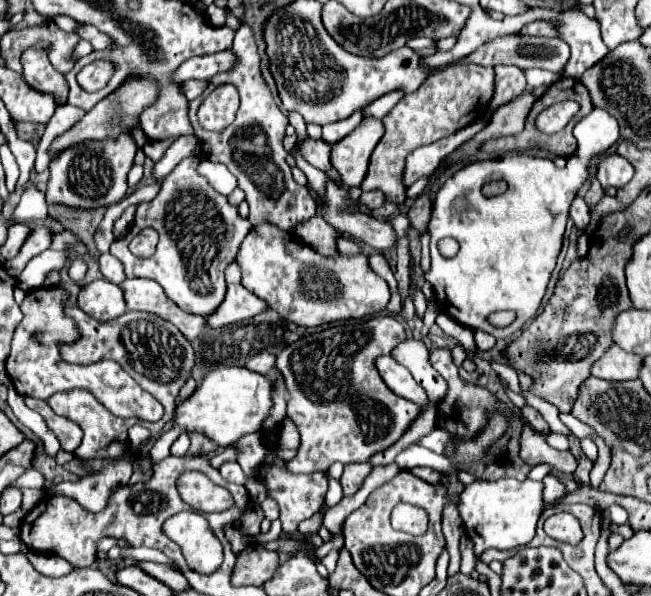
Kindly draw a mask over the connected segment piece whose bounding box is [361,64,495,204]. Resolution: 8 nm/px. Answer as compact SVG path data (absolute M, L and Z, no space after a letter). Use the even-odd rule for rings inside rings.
M457 64L443 72L431 74L427 82L423 82L421 90L407 94L383 118L385 134L371 154L369 170L361 188L365 192L379 188L387 194L387 202L403 204L405 186L401 184L401 178L403 178L403 168L405 168L405 156L411 150L437 142L469 126L477 118L481 118L487 112L487 104L493 96L493 88L495 88L493 68L485 68L477 64Z

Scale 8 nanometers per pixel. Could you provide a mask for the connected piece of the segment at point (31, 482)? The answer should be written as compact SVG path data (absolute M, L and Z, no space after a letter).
M27 470L13 486L21 486L21 488L39 488L43 490L45 488L45 478L39 470Z

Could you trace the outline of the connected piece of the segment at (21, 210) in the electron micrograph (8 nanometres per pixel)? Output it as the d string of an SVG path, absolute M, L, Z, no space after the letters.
M35 184L25 186L23 196L13 212L13 216L7 220L7 226L23 222L23 220L45 220L49 216L47 204L45 204L45 192L41 192Z

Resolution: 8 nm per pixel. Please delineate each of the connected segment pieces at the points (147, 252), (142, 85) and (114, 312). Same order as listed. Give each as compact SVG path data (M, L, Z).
M151 228L141 230L129 244L129 250L139 256L139 258L149 258L151 254L155 254L155 246L157 246L157 234Z
M129 80L125 82L117 92L109 94L105 100L101 100L91 112L87 112L71 130L67 130L63 136L59 136L51 148L49 148L49 154L59 154L61 150L65 150L67 146L73 146L73 144L79 144L81 140L91 140L91 138L97 138L97 140L103 140L107 136L117 136L121 132L131 132L131 126L139 120L139 114L143 108L147 108L151 102L155 102L159 94L159 88L153 80Z
M93 280L79 292L79 308L87 312L91 318L107 322L125 314L127 304L123 298L123 290L117 284L107 280Z

